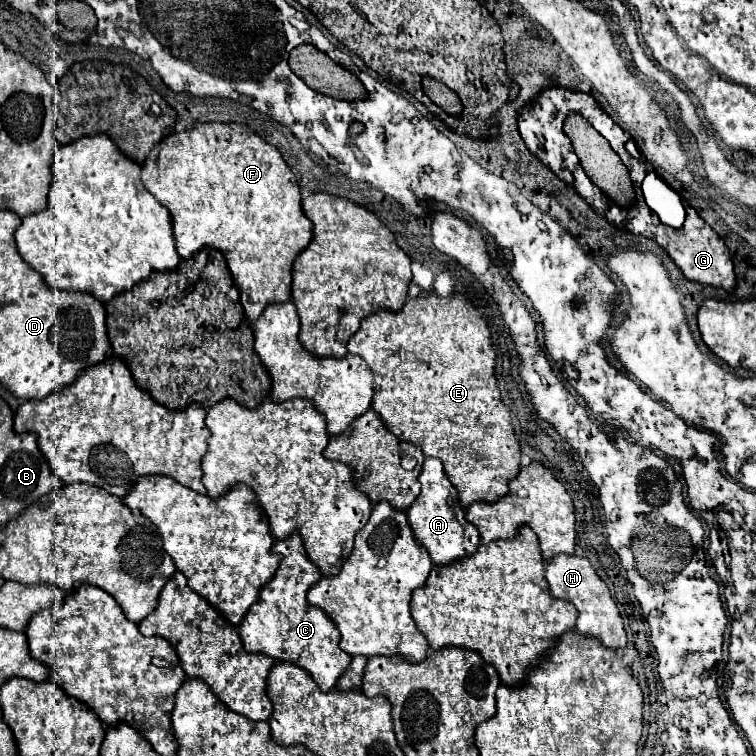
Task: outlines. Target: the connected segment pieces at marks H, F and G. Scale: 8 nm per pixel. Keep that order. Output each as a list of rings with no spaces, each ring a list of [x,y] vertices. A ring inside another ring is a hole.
[[[554,556],[546,564],[546,580],[550,584],[550,594],[560,600],[568,600],[578,610],[576,632],[584,638],[596,638],[604,648],[618,650],[626,646],[626,630],[620,618],[620,612],[610,596],[608,586],[600,580],[600,576],[590,566],[588,558],[578,556]]]
[[[194,124],[192,130],[170,134],[154,146],[142,164],[142,184],[170,210],[180,258],[188,260],[200,248],[216,248],[224,254],[240,290],[240,304],[250,322],[258,320],[268,304],[284,304],[290,300],[292,264],[312,240],[312,222],[302,212],[300,188],[292,170],[272,144],[260,140],[244,124]]]
[[[690,206],[686,208],[686,222],[678,230],[662,224],[658,216],[622,216],[622,208],[614,208],[614,212],[610,212],[608,222],[614,222],[616,226],[620,226],[620,222],[624,222],[632,234],[646,236],[646,238],[652,238],[654,242],[658,242],[658,246],[662,246],[668,252],[668,256],[676,262],[676,266],[682,270],[682,274],[688,280],[704,284],[704,286],[724,288],[724,290],[736,288],[734,264],[732,264],[732,258],[730,258],[730,252],[728,252],[724,240],[698,216],[698,212],[694,208],[690,208]]]

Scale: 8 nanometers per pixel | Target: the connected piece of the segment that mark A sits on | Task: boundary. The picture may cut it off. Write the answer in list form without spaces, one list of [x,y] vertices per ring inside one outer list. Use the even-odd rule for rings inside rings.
[[[426,458],[420,474],[420,496],[408,508],[408,522],[414,532],[416,542],[428,550],[436,566],[446,566],[472,556],[478,550],[480,536],[478,530],[464,518],[464,510],[458,504],[456,488],[444,474],[444,466],[438,458]]]

